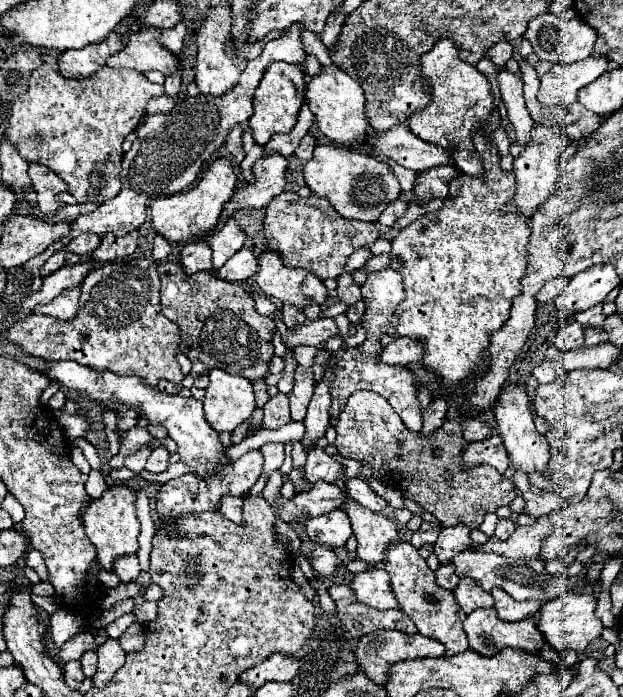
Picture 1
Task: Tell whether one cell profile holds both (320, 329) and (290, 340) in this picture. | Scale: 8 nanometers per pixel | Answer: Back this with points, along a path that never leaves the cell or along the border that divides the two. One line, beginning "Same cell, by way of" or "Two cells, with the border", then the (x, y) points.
Same cell, by way of (305, 332)

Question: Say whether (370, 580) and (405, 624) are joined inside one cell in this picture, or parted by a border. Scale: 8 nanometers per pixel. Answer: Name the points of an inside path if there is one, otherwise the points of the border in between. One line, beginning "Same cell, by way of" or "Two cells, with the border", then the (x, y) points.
Two cells, with the border (365, 605), (368, 605), (368, 607), (373, 607), (374, 609), (379, 609), (380, 611), (389, 611), (390, 609), (401, 610)

